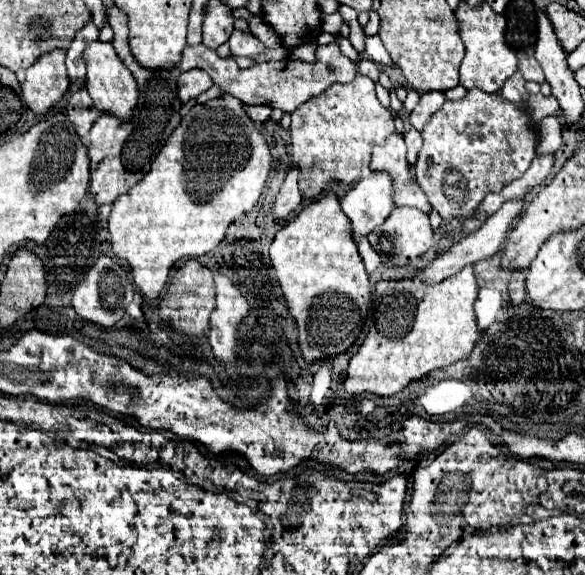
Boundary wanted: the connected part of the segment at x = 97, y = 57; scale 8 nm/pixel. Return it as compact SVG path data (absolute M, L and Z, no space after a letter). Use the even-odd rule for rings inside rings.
M91 41L85 47L83 53L83 61L87 65L87 91L93 99L93 105L103 111L103 113L113 113L117 117L121 117L123 121L129 121L133 115L133 107L137 105L139 99L139 91L135 85L135 79L131 75L131 71L123 65L123 61L117 57L113 45L107 41Z

